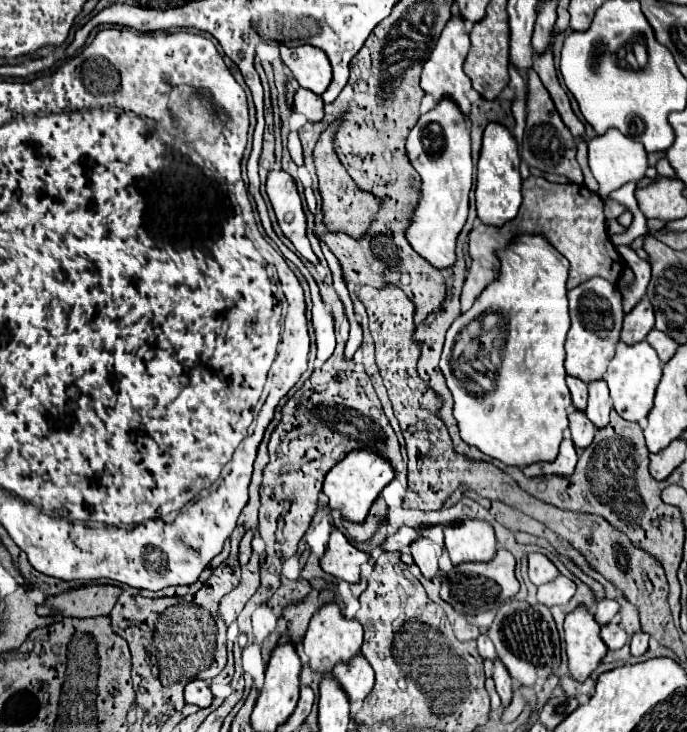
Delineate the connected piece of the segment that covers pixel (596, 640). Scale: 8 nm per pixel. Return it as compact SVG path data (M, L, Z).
M579 607L565 617L565 651L569 661L569 677L583 683L601 663L607 653L599 637L601 625L593 615Z

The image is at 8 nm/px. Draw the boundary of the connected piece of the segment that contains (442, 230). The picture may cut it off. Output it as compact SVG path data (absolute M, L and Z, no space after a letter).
M441 99L433 111L419 117L407 137L405 153L421 177L419 201L409 217L405 237L413 251L417 251L431 267L453 267L455 243L467 221L469 191L473 185L469 121L451 99Z

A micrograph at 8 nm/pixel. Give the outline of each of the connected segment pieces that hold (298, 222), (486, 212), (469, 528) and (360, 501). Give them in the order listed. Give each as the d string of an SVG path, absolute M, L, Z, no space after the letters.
M275 169L267 175L267 185L265 185L267 197L273 205L273 211L277 215L277 223L283 231L283 235L295 245L295 249L309 259L313 265L317 265L317 257L311 251L309 239L307 239L307 223L305 223L305 213L301 205L301 197L297 193L297 185L291 175L287 175L281 169Z
M489 123L483 133L483 147L477 163L475 183L475 205L481 223L501 227L511 221L521 205L521 175L519 175L519 153L513 135L499 123Z
M465 519L443 527L445 549L453 565L463 561L489 561L497 551L493 527L483 519Z
M353 449L327 473L323 493L329 497L331 509L341 511L341 515L353 523L363 523L373 501L379 497L381 489L393 481L393 477L395 469L385 457L369 449Z

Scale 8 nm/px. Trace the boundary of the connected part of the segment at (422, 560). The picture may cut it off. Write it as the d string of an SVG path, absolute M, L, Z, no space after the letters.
M421 537L421 539L415 539L415 541L411 543L413 561L415 561L415 565L421 569L423 577L427 577L427 579L431 579L431 577L437 575L437 571L439 571L437 561L439 561L441 553L443 553L443 547L437 545L437 543L433 543L431 539Z

